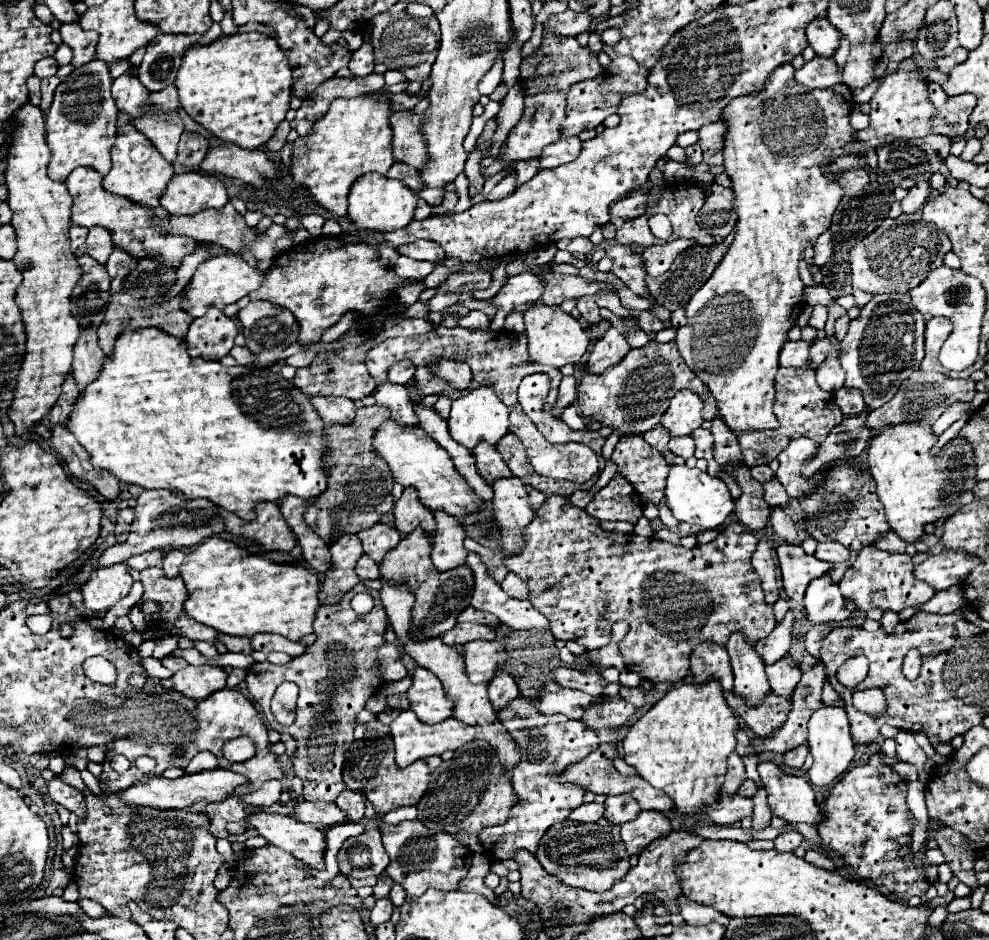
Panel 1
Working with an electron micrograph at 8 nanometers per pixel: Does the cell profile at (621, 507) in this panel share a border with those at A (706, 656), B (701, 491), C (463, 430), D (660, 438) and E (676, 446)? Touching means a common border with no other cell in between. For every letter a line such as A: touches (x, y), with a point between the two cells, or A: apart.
A: apart
B: apart
C: apart
D: apart
E: apart

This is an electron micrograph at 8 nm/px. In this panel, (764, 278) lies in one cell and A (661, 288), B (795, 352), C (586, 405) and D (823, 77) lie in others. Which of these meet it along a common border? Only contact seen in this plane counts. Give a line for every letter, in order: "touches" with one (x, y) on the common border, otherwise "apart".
A: touches (703, 283)
B: touches (779, 353)
C: touches (689, 366)
D: touches (818, 88)

